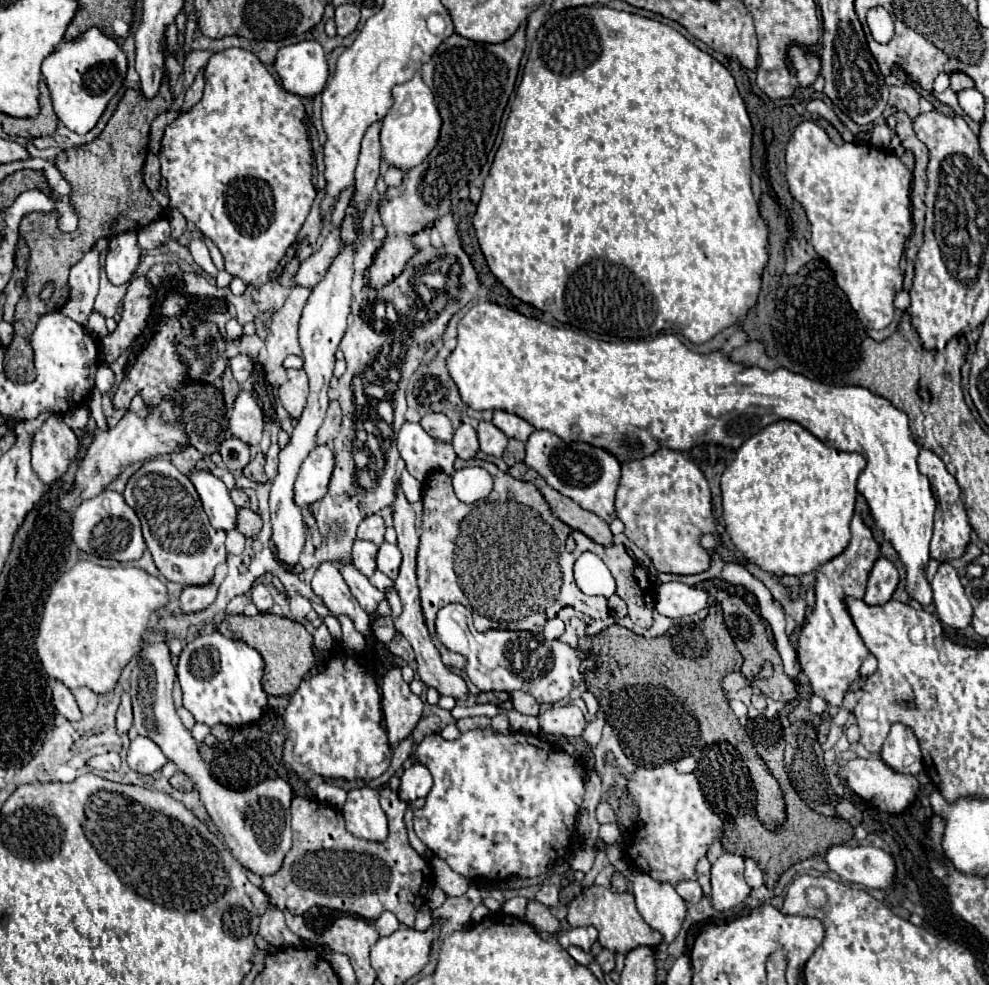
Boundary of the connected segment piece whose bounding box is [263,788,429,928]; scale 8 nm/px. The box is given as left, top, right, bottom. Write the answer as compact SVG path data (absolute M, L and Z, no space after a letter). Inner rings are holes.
M385 788L381 790L381 802L383 812L389 818L389 836L385 842L371 842L355 838L347 832L343 824L341 812L333 806L325 806L319 800L311 798L299 798L295 796L291 802L291 826L293 826L293 846L289 854L283 860L283 866L273 876L263 878L263 892L271 896L271 904L275 904L281 910L289 910L291 914L305 914L313 906L327 906L335 910L343 910L347 914L357 914L365 920L377 920L381 912L389 910L397 916L397 920L405 926L413 926L417 910L425 904L425 900L419 900L421 888L427 882L427 862L421 858L407 840L407 830L403 822L403 814L407 810L407 804L399 800L397 792Z

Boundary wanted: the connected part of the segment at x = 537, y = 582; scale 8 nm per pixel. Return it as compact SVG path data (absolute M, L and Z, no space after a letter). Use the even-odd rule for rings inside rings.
M457 458L457 462L455 462L455 468L465 468L465 466L481 466L481 468L485 468L491 476L493 476L493 490L491 490L491 494L483 500L483 502L489 502L489 504L493 504L493 514L489 512L489 514L473 514L475 510L477 510L477 504L463 504L457 496L455 496L455 492L453 492L453 486L451 486L451 478L445 474L445 472L431 472L431 476L427 476L427 480L425 480L425 486L423 486L423 516L425 516L425 520L423 520L423 526L421 526L421 546L419 546L419 552L417 552L417 580L419 580L419 596L421 596L421 608L423 608L423 616L425 616L425 624L427 624L427 630L429 630L429 636L431 636L431 640L433 640L433 644L437 646L437 650L441 652L441 658L443 658L443 664L445 666L449 666L449 668L465 668L465 664L467 664L467 660L461 656L461 654L453 654L451 650L447 650L439 640L437 640L437 636L435 636L435 614L437 614L437 610L439 610L439 606L445 606L445 604L451 604L451 602L459 602L459 604L463 604L465 608L469 608L471 610L471 614L473 614L473 622L475 622L475 628L479 630L479 632L487 632L487 630L529 630L529 632L541 632L543 630L543 626L545 626L545 620L547 620L547 610L553 606L553 616L561 610L561 608L565 608L565 606L573 606L575 610L579 610L579 612L583 612L583 614L587 614L587 616L591 616L591 618L601 618L601 620L605 620L605 618L609 618L609 606L607 606L607 598L591 598L591 596L585 596L579 588L577 588L577 584L575 584L575 580L573 580L573 564L575 564L575 560L577 560L577 556L581 554L581 552L585 552L585 550L589 550L589 552L593 552L593 554L597 554L607 566L609 566L609 570L611 570L611 574L613 574L613 578L615 578L615 582L617 582L617 596L627 604L627 608L629 608L629 616L631 616L631 620L633 622L637 622L637 624L641 624L641 626L651 626L651 614L653 614L653 610L655 610L655 588L645 588L645 586L641 586L641 580L645 580L645 576L635 576L635 568L637 568L637 562L625 552L625 546L623 544L613 544L613 546L609 546L609 548L605 548L605 546L599 546L599 544L595 544L595 542L591 542L585 534L581 534L581 532L573 532L567 524L563 524L559 518L555 518L553 514L551 514L551 510L549 510L549 504L547 504L547 500L543 498L543 494L535 488L535 484L531 484L531 482L523 482L523 480L515 480L511 474L507 474L507 472L501 472L495 464L491 464L491 462L485 462L485 460L479 460L479 458L471 458L471 460L459 460ZM465 518L469 518L469 522L471 524L465 524L467 528L465 528L465 536L463 536L463 554L461 554L461 562L457 562L457 558L455 558L455 548L457 548L457 538L459 538L459 532L461 532L461 522L465 520ZM567 536L575 536L575 540L577 540L577 548L575 548L575 552L567 552L567 548L565 548L565 538Z

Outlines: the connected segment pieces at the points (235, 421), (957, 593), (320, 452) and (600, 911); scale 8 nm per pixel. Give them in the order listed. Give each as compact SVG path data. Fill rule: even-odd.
M249 390L239 392L229 418L229 430L235 438L243 440L249 446L257 446L261 442L263 412L257 404L257 398Z
M941 564L935 578L931 580L931 588L939 620L955 630L967 628L971 624L973 608L963 592L955 568L949 564Z
M315 446L307 460L301 464L297 482L295 482L295 502L305 508L327 494L331 472L335 468L335 454L331 446Z
M591 886L585 888L579 896L575 896L569 904L567 910L567 926L593 926L597 928L599 944L611 952L621 952L627 954L629 950L637 946L659 946L663 936L655 932L637 912L635 908L635 898L631 894L615 894L603 886Z

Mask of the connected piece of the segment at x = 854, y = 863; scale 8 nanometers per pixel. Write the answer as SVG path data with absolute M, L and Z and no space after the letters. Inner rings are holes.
M833 846L825 856L829 868L843 880L885 890L895 882L895 860L875 846Z

